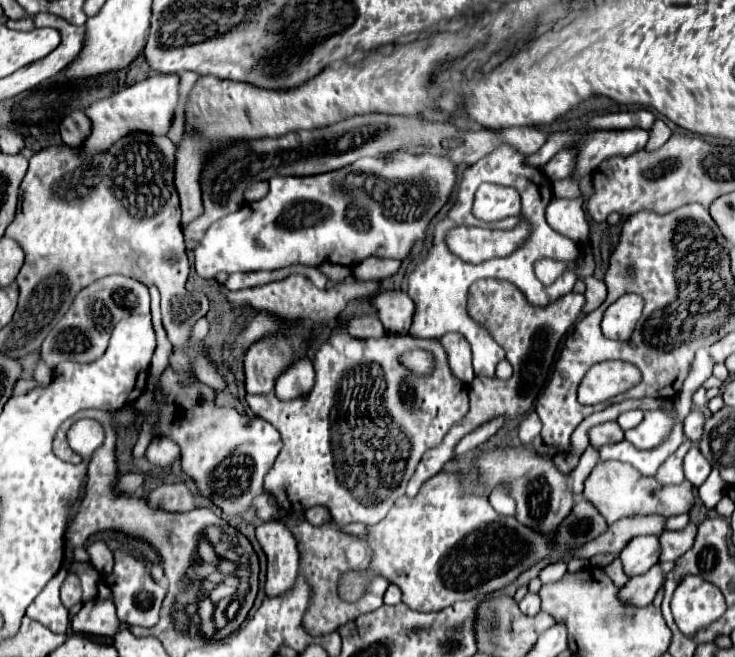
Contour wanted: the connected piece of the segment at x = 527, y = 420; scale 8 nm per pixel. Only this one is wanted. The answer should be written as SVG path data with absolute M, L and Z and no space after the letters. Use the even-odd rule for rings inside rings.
M530 410L520 422L520 440L526 446L532 446L532 438L540 434L540 418L534 410Z

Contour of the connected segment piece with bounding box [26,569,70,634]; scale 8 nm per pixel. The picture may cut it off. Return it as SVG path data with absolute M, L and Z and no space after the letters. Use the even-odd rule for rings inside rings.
M60 569L58 573L44 586L42 594L38 594L38 598L28 606L26 616L42 622L46 628L50 628L56 634L64 634L70 626L69 611L62 606L58 590L67 576L64 569Z

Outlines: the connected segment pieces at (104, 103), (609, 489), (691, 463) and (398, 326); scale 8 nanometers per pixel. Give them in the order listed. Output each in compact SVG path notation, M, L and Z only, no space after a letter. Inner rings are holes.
M156 74L150 76L130 88L120 90L118 94L112 94L110 98L104 98L84 110L88 116L92 130L88 138L82 142L86 154L100 154L108 150L114 142L122 140L126 134L132 134L134 130L154 136L164 136L170 128L172 114L178 102L178 76L164 76Z
M598 462L584 482L584 498L598 506L598 512L608 524L614 524L616 520L626 518L626 514L690 514L694 508L692 488L694 486L686 480L678 486L662 486L656 478L646 478L624 462Z
M692 444L692 448L688 450L688 454L684 458L684 476L686 476L686 480L690 480L698 488L708 478L710 470L712 470L710 462L702 456L698 446Z
M386 290L376 294L370 304L376 308L380 322L384 324L386 332L406 334L412 316L414 316L414 302L402 290Z

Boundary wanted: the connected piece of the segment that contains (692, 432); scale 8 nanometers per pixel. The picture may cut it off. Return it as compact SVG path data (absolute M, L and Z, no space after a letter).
M692 410L684 420L684 436L692 442L698 442L704 430L704 414L700 410Z

